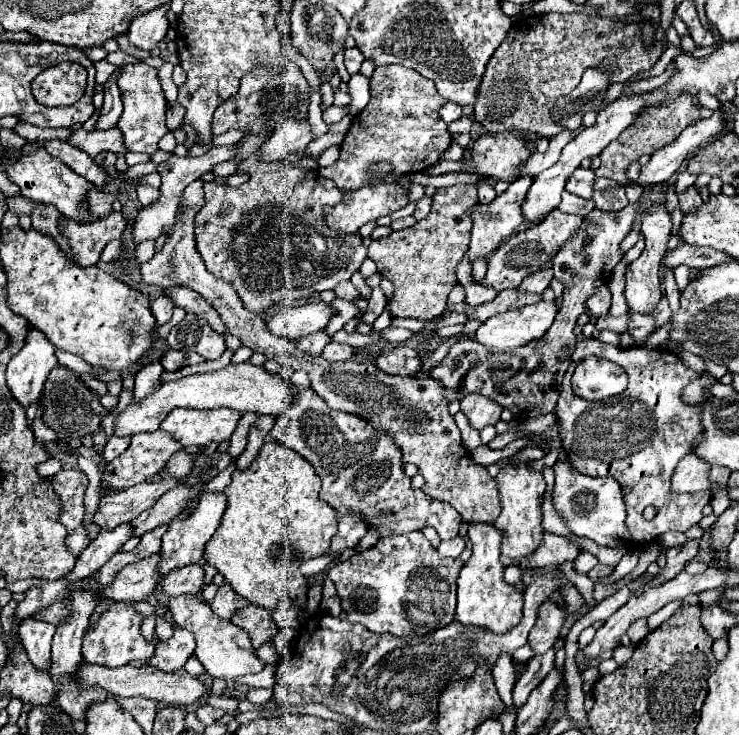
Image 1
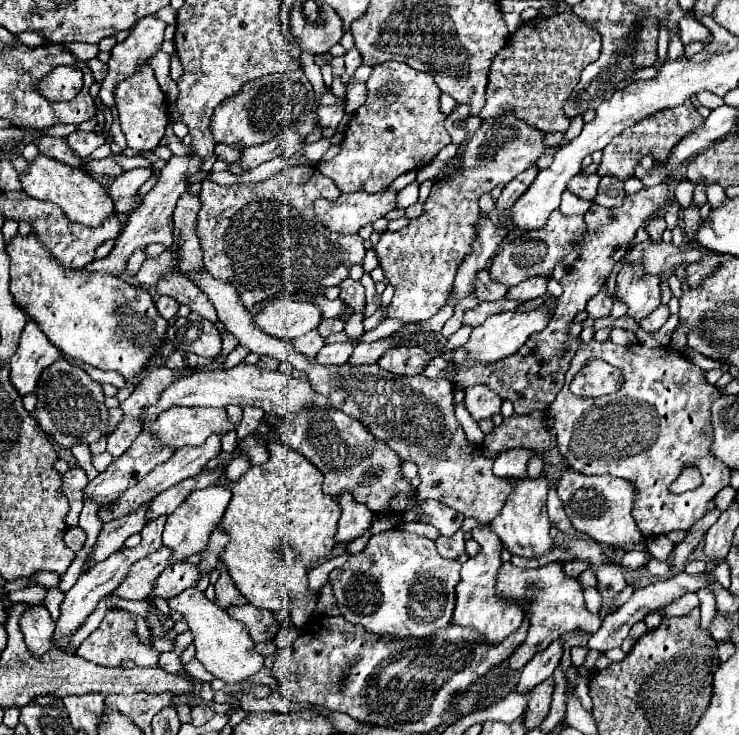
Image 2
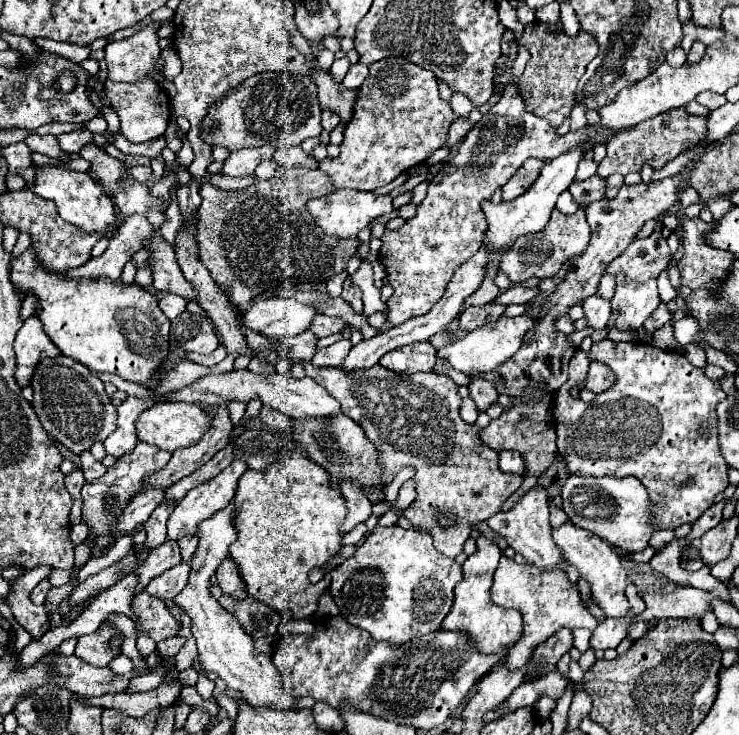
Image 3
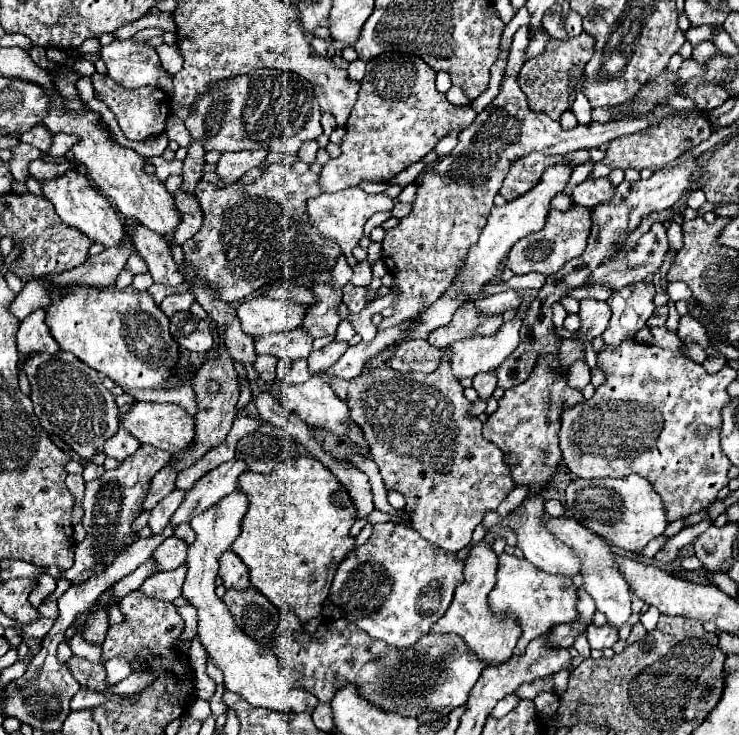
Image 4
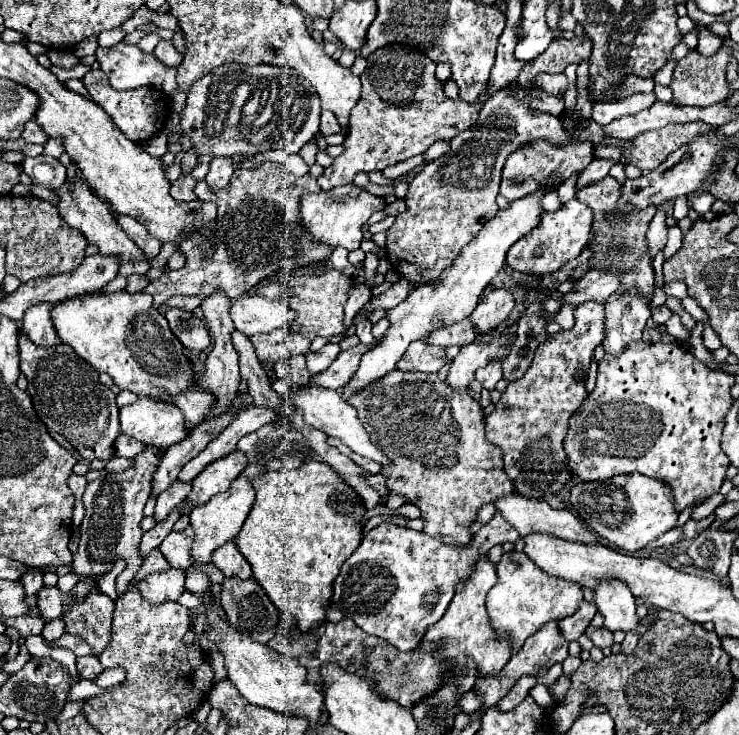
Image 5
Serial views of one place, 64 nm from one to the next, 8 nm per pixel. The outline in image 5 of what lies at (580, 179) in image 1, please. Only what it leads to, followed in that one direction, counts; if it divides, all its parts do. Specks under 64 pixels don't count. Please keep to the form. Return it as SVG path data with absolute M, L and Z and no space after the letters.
M606 176L604 180L590 184L588 188L582 188L576 192L576 198L590 206L594 210L594 224L592 224L592 240L586 246L592 256L588 260L590 270L600 270L600 272L618 272L622 276L620 280L620 292L630 292L638 290L640 294L652 298L654 286L656 286L656 276L652 268L652 258L648 254L648 244L646 244L646 230L654 218L656 208L644 208L638 210L636 206L628 206L626 212L616 218L616 208L618 200L622 198L622 184L614 180L612 176Z

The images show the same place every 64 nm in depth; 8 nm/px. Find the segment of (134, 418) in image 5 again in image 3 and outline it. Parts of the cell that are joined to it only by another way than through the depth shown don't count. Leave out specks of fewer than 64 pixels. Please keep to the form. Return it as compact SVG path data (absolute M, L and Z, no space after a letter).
M164 402L164 404L156 404L146 408L138 420L136 420L136 436L138 440L158 446L162 450L168 452L176 452L178 448L186 448L196 444L196 440L200 440L200 436L208 430L210 424L210 416L206 412L202 412L196 404L186 404L186 402Z

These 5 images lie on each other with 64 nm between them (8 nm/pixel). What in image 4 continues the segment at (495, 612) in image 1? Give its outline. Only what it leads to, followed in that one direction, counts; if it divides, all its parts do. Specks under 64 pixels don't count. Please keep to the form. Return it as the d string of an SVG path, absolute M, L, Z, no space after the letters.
M478 542L470 550L470 556L466 558L464 582L456 588L448 612L430 628L432 634L446 634L446 632L458 634L468 644L468 648L476 656L480 656L480 660L486 666L500 666L508 658L512 658L512 650L520 638L520 628L516 628L516 620L512 620L512 616L510 620L500 618L492 614L488 608L488 594L496 584L496 568L498 568L498 556L494 554L492 546Z

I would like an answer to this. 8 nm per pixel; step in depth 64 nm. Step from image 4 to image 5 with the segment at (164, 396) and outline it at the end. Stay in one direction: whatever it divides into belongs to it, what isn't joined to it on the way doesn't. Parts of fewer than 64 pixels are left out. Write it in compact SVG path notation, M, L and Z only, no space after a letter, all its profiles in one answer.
M190 390L172 398L172 402L182 410L188 430L192 430L208 412L212 412L214 396L208 390Z

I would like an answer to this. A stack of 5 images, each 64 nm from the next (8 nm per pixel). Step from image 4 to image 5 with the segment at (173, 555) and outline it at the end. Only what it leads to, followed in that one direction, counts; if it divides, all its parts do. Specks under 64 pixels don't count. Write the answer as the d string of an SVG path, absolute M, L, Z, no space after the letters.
M188 526L184 532L170 532L160 544L162 554L168 558L172 568L188 568L192 564L190 548L194 540L194 530Z

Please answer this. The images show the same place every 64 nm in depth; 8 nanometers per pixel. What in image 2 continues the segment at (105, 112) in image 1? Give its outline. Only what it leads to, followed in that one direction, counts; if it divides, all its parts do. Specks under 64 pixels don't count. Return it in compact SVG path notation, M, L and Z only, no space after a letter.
M146 16L144 20L138 20L132 28L130 36L124 42L118 42L110 50L108 60L108 74L100 88L100 100L104 104L112 104L112 92L120 80L130 78L140 70L140 66L146 64L150 56L154 56L160 50L162 36L164 36L166 22Z

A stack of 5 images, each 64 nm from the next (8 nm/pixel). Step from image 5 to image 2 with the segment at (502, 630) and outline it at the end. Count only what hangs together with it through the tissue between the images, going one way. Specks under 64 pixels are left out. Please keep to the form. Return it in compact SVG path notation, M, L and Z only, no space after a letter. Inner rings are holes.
M502 562L498 574L496 574L496 592L500 596L512 598L528 616L528 636L526 640L512 652L508 658L508 670L520 670L524 664L542 648L546 648L552 640L560 638L562 634L570 630L584 630L584 632L596 632L600 628L600 618L590 614L584 606L582 586L578 580L564 574L560 564L546 564L542 568L518 568L512 562ZM532 588L534 596L532 600L526 598L526 592Z

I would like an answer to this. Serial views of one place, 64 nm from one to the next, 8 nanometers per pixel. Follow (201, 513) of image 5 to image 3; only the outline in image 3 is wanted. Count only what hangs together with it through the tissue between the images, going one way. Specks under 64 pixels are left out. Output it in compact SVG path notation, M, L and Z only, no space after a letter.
M232 500L228 506L224 506L222 510L214 512L210 518L206 518L198 524L200 542L190 560L190 568L192 568L190 578L188 578L188 584L184 586L184 590L174 598L174 604L184 608L188 612L188 616L192 618L192 636L196 638L196 644L198 644L202 668L216 672L228 684L228 690L240 692L242 698L246 702L250 702L252 706L266 706L266 708L280 708L280 710L312 708L316 704L316 700L312 700L308 696L296 698L296 696L288 696L284 692L284 676L280 674L280 670L276 670L272 656L256 650L254 640L242 630L236 616L226 612L210 592L210 586L212 586L210 578L216 572L216 568L220 566L220 562L228 556L228 546L238 536L236 528L234 528L236 512L238 512L238 508L236 508L236 502Z

